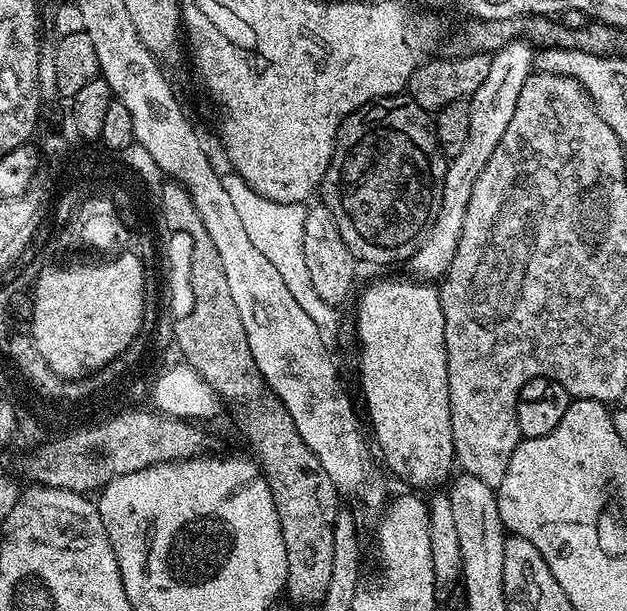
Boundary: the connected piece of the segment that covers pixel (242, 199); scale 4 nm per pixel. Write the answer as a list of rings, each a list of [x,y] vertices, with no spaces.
[[[235,174],[225,175],[223,181],[226,194],[230,194],[230,202],[234,205],[234,210],[238,213],[250,242],[254,242],[255,248],[274,266],[274,270],[282,274],[282,282],[286,284],[286,290],[290,290],[294,302],[298,302],[298,306],[306,310],[306,314],[320,331],[322,342],[331,345],[332,339],[340,332],[340,316],[333,305],[322,302],[322,298],[318,298],[318,293],[310,283],[306,254],[302,254],[302,226],[306,226],[308,208],[304,204],[274,202],[258,194],[242,177]]]

